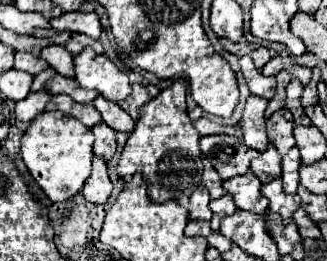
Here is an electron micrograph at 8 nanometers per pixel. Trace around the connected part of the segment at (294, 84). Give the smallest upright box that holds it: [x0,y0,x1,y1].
[286,80,310,126]

